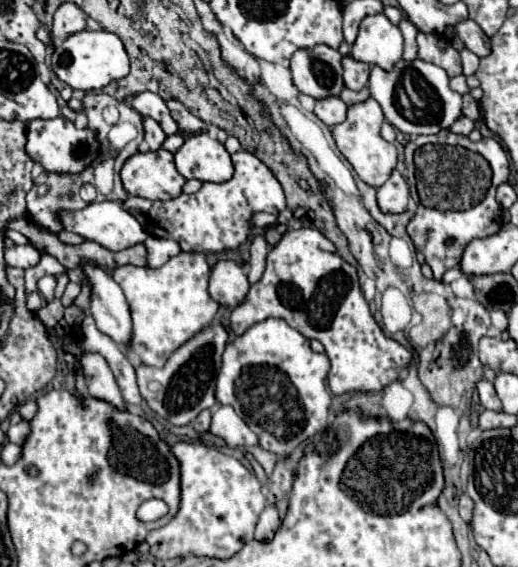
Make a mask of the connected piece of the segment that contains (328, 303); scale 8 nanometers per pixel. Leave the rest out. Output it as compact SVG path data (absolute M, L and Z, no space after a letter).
M311 227L287 231L269 251L263 277L251 285L245 303L231 311L229 325L235 335L241 335L269 317L283 319L303 337L323 343L331 359L327 381L335 395L383 391L389 383L399 379L401 371L413 359L409 349L385 337L377 325L361 293L357 269L341 259L335 245L321 231Z

